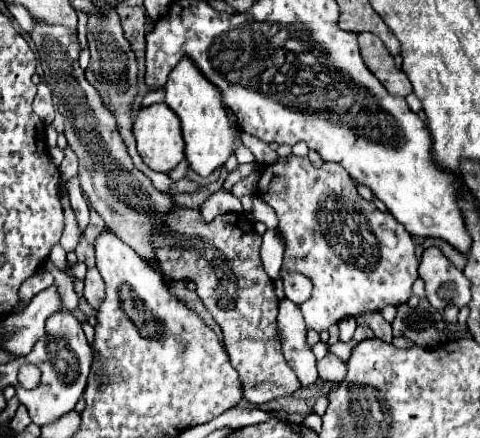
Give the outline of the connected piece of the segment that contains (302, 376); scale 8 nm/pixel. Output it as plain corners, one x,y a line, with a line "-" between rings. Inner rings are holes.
289,299
281,301
277,315
277,333
281,335
281,351
289,367
297,373
303,387
309,387
317,379
315,355
307,345
307,325
301,311

